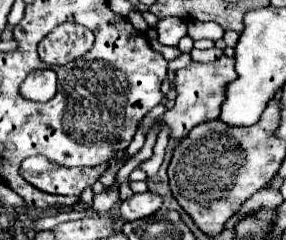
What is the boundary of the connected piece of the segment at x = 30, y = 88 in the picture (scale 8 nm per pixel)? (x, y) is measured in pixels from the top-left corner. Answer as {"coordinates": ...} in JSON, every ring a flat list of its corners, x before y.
{"coordinates":[[39,69,31,73,21,85,21,93,27,101,49,101,55,97,55,91,57,77,51,69]]}

